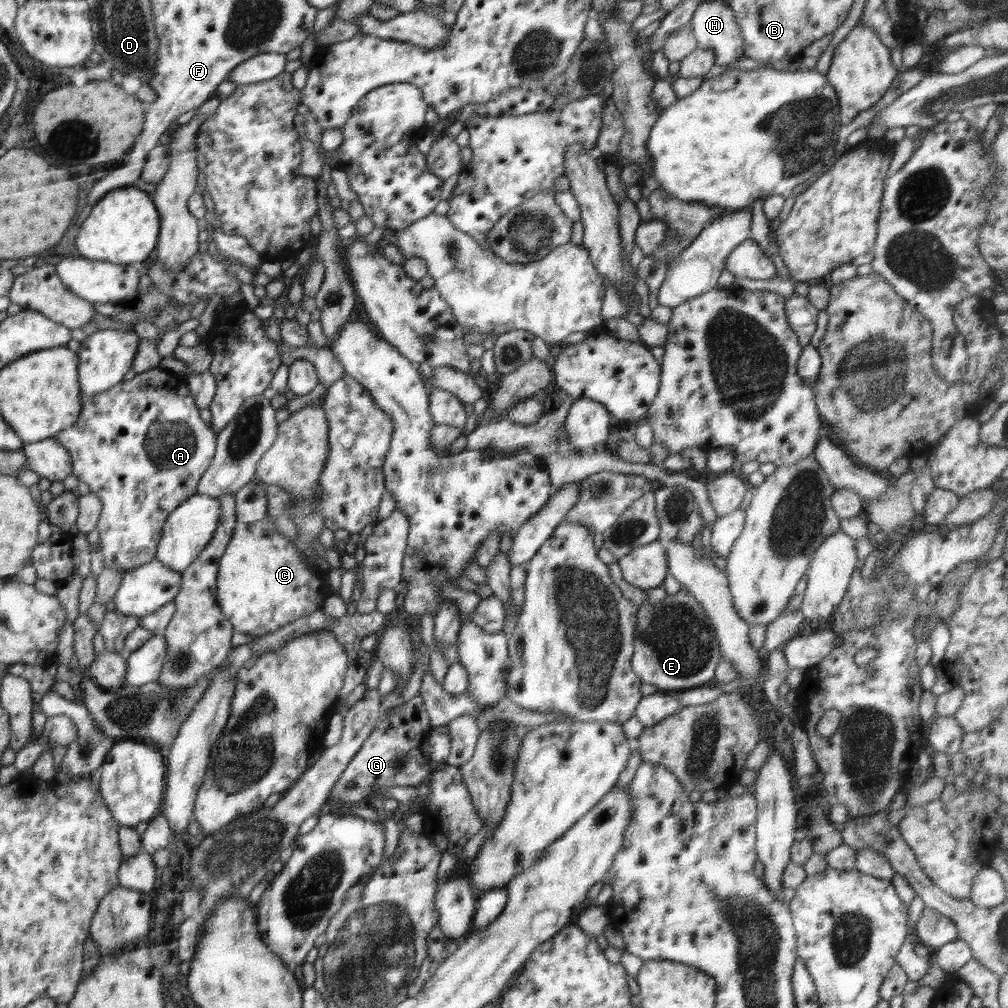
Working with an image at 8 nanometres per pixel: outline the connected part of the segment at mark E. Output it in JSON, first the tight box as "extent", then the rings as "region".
{"extent":[632,589,721,692],"region":[[[685,589],[677,593],[668,593],[665,598],[662,598],[660,602],[656,602],[656,604],[650,604],[648,594],[646,594],[646,596],[647,599],[637,606],[637,614],[635,615],[636,627],[634,627],[634,639],[632,639],[632,646],[634,646],[632,670],[636,672],[636,676],[638,676],[644,684],[654,684],[661,692],[665,690],[686,690],[699,686],[711,685],[715,677],[717,664],[720,662],[721,658],[720,644],[718,644],[714,625],[707,614],[703,612],[701,605]]]}

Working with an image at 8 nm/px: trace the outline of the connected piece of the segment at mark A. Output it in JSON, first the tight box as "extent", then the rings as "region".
{"extent":[53,367,216,571],"region":[[[158,367],[138,373],[131,380],[118,383],[107,391],[83,398],[83,411],[80,412],[79,420],[75,426],[66,428],[53,437],[70,454],[73,465],[71,475],[78,478],[78,481],[88,484],[91,493],[102,500],[103,508],[100,512],[97,528],[100,531],[99,543],[102,544],[102,558],[104,558],[105,568],[118,568],[118,570],[128,571],[154,559],[165,520],[174,509],[197,494],[198,483],[200,483],[201,477],[213,460],[216,434],[214,434],[214,430],[210,428],[210,425],[200,418],[199,408],[196,406],[196,401],[190,392],[187,380],[188,377],[184,374],[174,373],[170,370],[158,370]]]}

